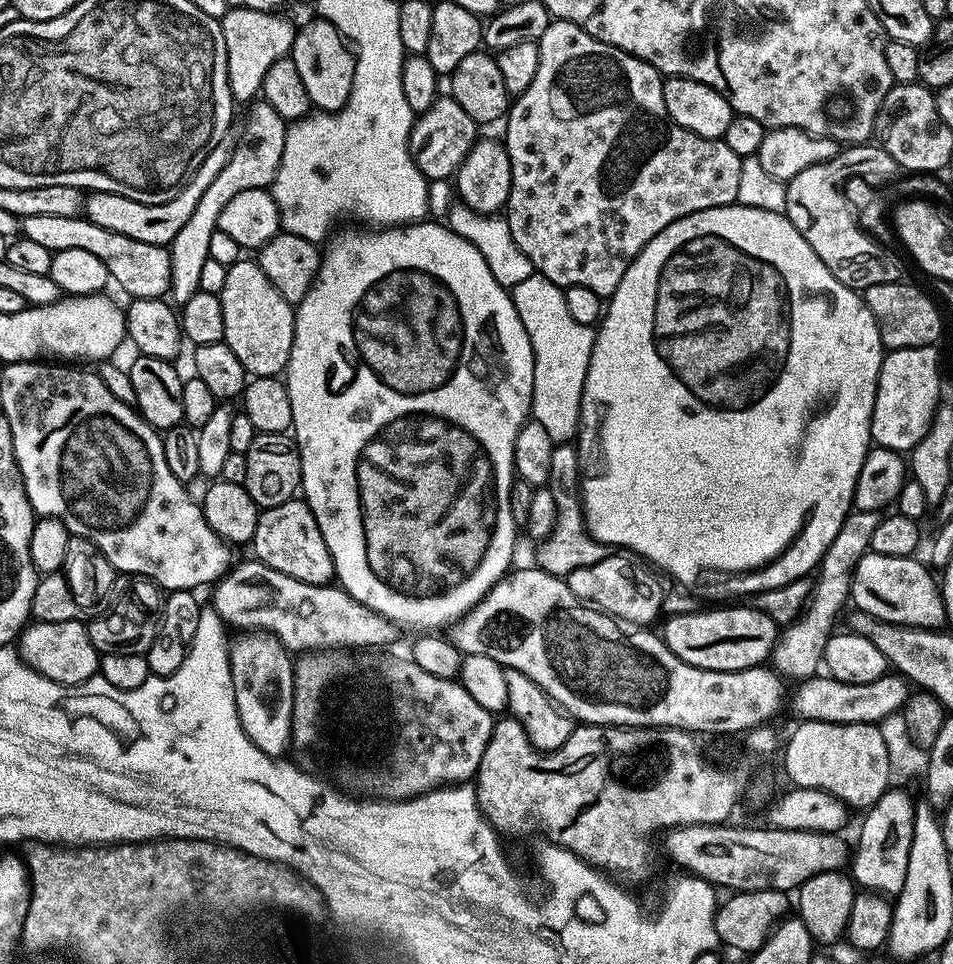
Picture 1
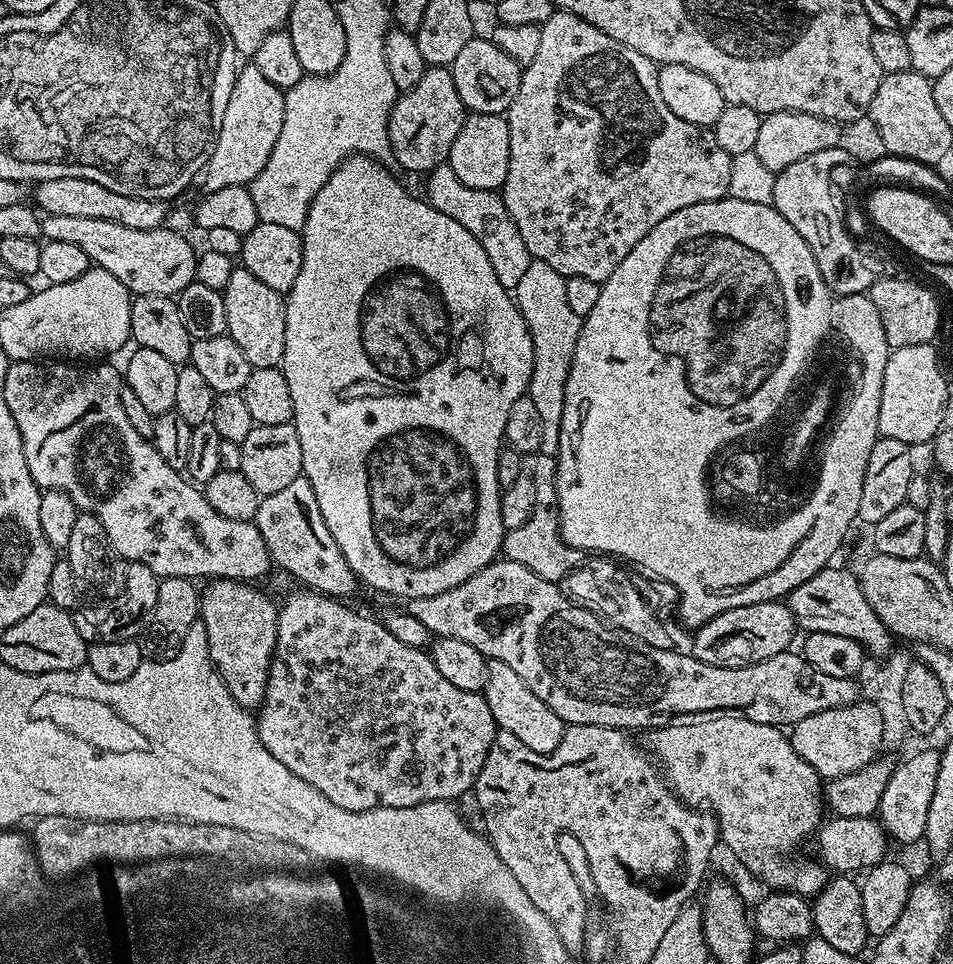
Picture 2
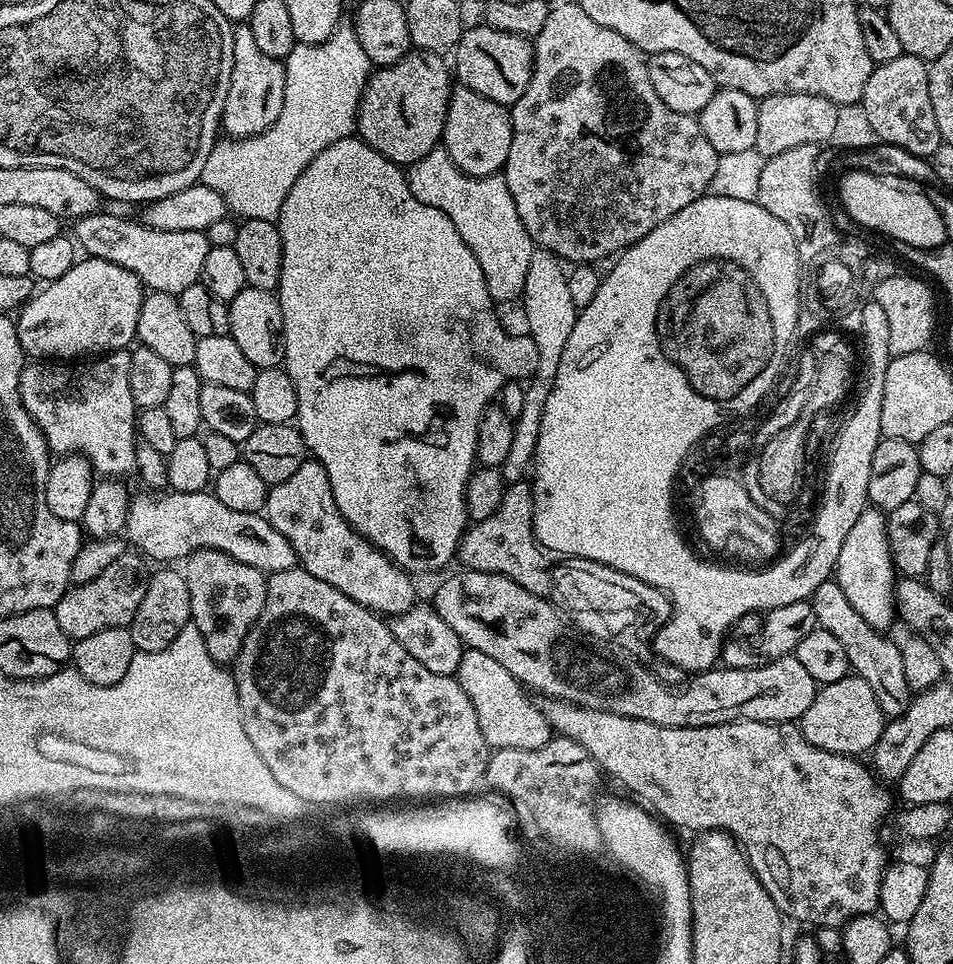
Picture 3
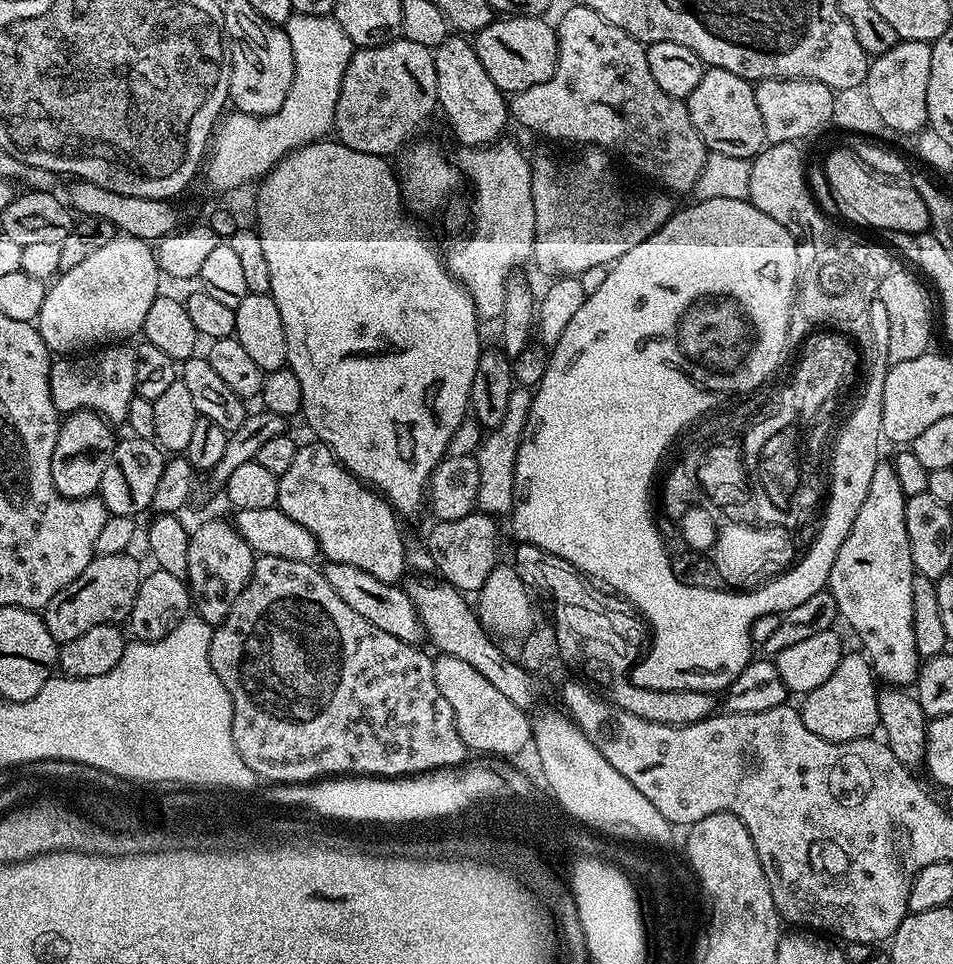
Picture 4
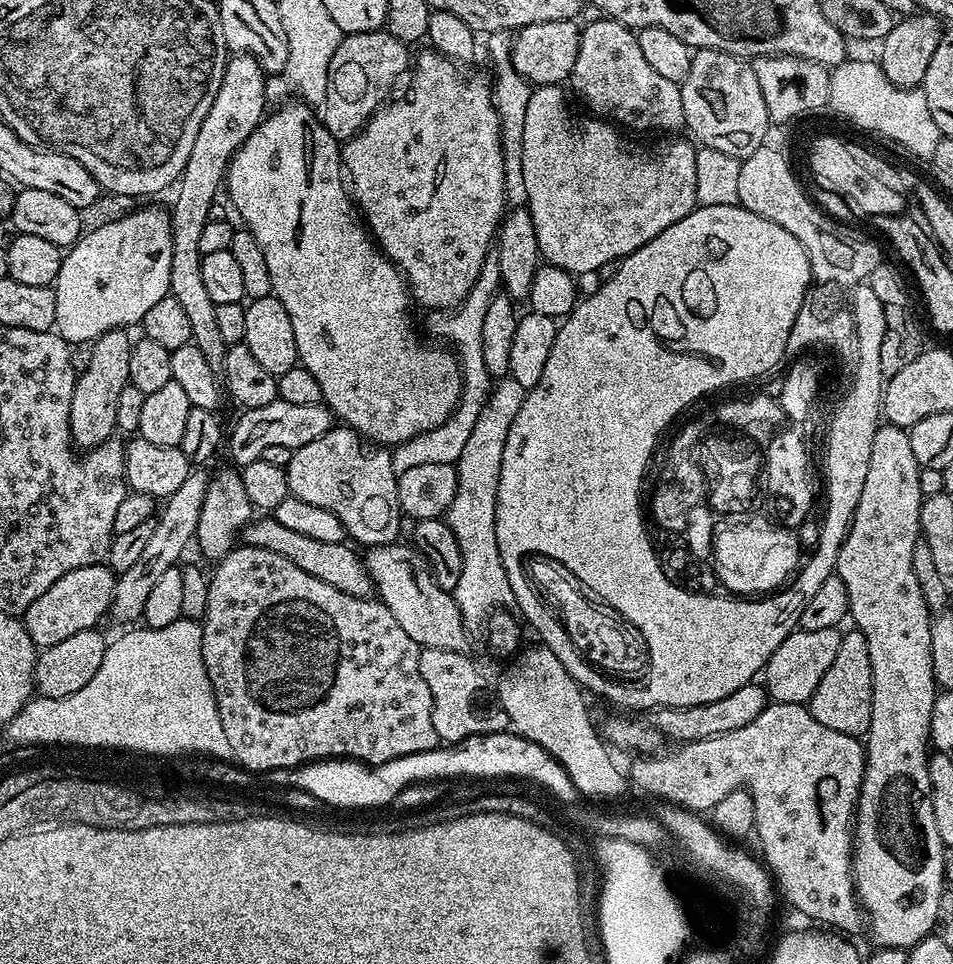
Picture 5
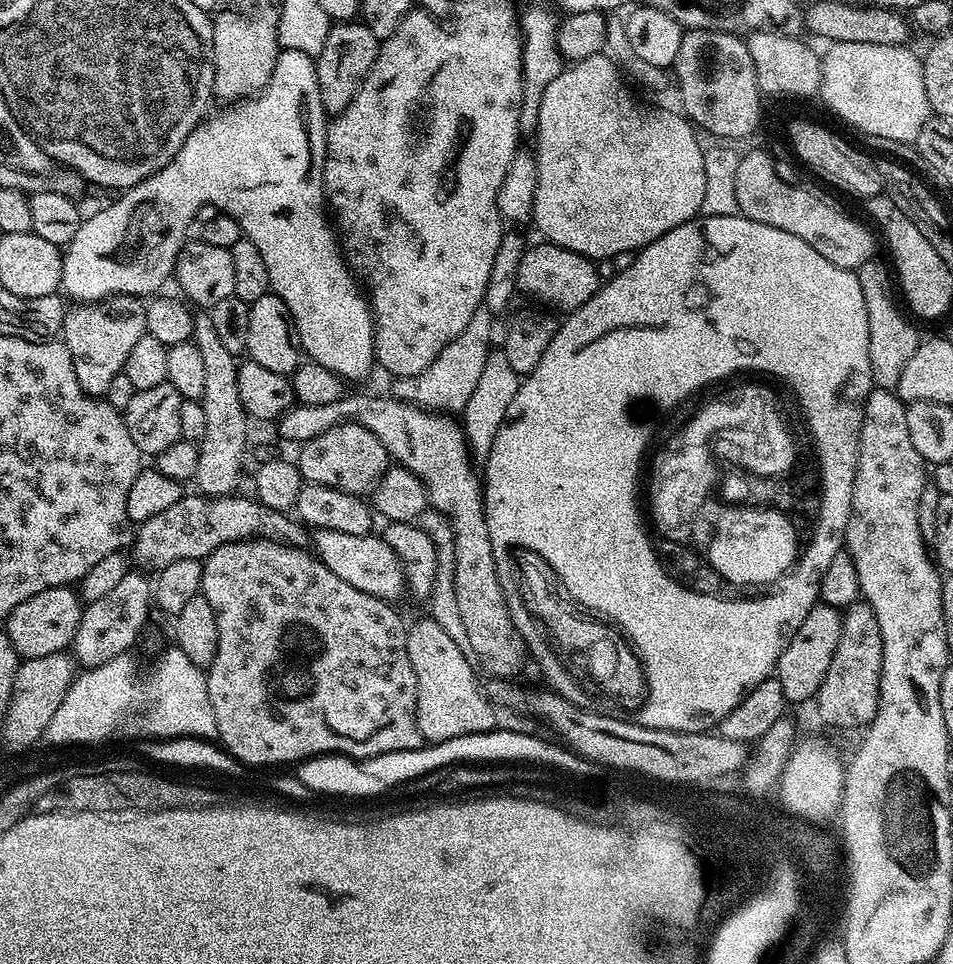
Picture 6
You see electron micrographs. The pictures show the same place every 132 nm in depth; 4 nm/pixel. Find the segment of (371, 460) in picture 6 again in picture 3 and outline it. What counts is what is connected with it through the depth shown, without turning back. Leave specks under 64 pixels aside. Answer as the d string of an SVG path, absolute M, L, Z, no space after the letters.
M305 458L302 466L298 466L298 470L294 470L294 474L286 478L286 482L278 482L269 487L268 501L264 504L263 515L267 516L274 530L278 530L278 534L282 534L286 542L290 542L299 567L314 574L314 578L322 578L322 582L334 586L334 590L342 590L346 598L358 602L364 608L384 618L402 614L418 603L416 584L412 581L415 579L403 568L399 568L386 553L379 552L366 537L359 536L342 518L334 502L334 494L330 490L330 478L315 458Z

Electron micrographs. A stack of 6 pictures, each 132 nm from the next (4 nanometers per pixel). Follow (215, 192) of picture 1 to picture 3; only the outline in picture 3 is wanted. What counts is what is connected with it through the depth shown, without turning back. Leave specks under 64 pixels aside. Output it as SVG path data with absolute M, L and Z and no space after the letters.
M247 26L232 29L234 66L230 70L230 90L226 94L222 128L229 137L241 140L262 134L282 114L286 94L286 74L281 61L269 58L258 47L258 41Z

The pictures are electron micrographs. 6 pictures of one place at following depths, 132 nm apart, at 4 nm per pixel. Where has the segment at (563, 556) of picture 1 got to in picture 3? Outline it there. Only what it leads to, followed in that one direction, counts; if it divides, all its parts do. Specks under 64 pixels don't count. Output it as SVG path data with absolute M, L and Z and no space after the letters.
M523 479L505 487L502 502L490 518L477 520L464 529L455 559L458 564L460 560L461 569L484 572L490 578L505 576L505 581L522 586L522 590L548 598L552 595L552 568L544 565L543 555L545 553L537 544L532 530L532 486Z

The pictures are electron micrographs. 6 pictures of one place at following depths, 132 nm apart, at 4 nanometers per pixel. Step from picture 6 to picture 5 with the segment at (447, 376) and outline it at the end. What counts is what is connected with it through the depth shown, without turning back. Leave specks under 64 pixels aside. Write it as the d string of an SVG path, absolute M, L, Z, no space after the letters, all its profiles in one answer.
M490 254L482 266L482 274L474 282L470 294L455 309L449 320L436 320L432 324L432 332L436 336L445 336L449 340L451 351L455 352L456 359L460 362L460 401L450 418L442 426L429 432L418 434L404 444L395 445L391 449L392 465L399 474L411 470L413 466L427 466L442 462L455 465L456 459L462 454L470 433L474 430L474 422L478 422L478 414L482 414L482 406L486 406L488 393L494 387L494 378L486 370L486 363L482 358L482 326L485 325L486 310L490 302L501 289L500 271L495 255Z

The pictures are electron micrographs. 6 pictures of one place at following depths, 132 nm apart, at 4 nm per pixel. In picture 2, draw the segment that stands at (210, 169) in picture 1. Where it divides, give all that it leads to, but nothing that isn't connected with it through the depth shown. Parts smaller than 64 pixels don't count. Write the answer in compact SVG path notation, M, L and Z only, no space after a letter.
M54 178L41 180L35 185L35 207L44 214L67 214L78 218L102 218L118 226L130 226L130 230L150 230L159 228L168 216L169 201L147 200L130 194L118 194L98 182L86 178Z

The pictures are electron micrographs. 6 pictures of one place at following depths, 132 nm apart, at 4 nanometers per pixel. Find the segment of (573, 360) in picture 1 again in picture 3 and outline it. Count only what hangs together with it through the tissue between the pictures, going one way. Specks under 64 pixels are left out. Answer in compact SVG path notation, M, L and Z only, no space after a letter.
M533 247L530 270L526 270L522 305L524 304L524 320L528 323L527 335L532 337L534 346L538 346L538 370L527 381L524 390L526 402L522 402L522 414L515 420L513 442L502 465L502 473L508 484L516 484L525 479L535 461L544 403L546 398L550 398L550 390L558 374L558 362L562 358L562 350L566 350L566 338L570 338L570 330L574 330L578 310L570 299L567 281L568 272L560 257L545 248Z

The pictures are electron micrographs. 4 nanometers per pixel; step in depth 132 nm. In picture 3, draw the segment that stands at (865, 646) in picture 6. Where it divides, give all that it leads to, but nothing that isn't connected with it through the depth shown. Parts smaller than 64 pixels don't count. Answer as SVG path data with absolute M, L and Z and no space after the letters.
M849 674L838 682L823 685L817 691L814 702L807 708L806 714L800 716L798 727L806 742L822 750L859 757L861 754L871 753L885 723L884 711L882 706L878 706L878 698L874 698L874 690L870 690L870 682L866 682L861 676Z

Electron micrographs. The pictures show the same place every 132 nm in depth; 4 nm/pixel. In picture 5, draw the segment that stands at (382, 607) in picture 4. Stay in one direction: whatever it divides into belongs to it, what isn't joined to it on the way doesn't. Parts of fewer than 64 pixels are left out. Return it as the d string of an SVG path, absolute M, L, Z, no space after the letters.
M264 514L259 518L253 519L243 530L242 540L247 547L282 554L282 558L290 558L290 562L294 562L298 570L306 570L306 574L314 574L314 578L326 582L326 586L334 586L334 590L342 590L351 596L365 598L373 595L374 589L368 569L364 566L361 553L356 553L357 549L351 543L317 542L314 538L306 538L306 534L297 534L294 530L282 526L275 515Z

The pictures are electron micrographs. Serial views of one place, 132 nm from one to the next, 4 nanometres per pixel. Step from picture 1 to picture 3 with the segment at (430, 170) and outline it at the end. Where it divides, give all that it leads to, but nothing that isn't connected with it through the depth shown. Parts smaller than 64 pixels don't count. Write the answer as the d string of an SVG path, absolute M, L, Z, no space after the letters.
M409 50L398 62L376 68L368 77L356 111L359 139L401 166L418 162L437 148L444 134L448 99L454 87L444 60L443 55L434 52Z

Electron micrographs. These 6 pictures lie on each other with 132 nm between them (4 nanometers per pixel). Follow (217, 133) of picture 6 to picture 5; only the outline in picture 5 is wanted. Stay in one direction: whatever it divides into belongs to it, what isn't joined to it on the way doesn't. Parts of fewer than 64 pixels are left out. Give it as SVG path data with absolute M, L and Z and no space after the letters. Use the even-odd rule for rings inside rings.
M295 102L296 104L284 104L276 113L265 115L264 119L261 120L260 125L257 126L255 130L250 134L250 138L246 138L244 145L238 149L232 156L232 161L228 163L228 170L226 173L226 196L232 199L231 207L234 209L236 207L236 212L238 215L244 219L243 227L250 233L254 234L254 239L258 241L258 246L262 249L262 254L266 258L266 266L270 270L270 282L272 283L271 295L276 296L282 302L282 306L286 306L286 314L290 314L290 323L294 326L294 342L296 343L296 355L298 357L299 367L310 370L310 374L314 374L314 379L318 381L318 386L322 390L322 401L327 404L328 409L332 411L333 417L341 425L353 428L356 432L360 433L361 436L366 440L372 441L373 444L379 444L381 446L395 446L398 444L404 444L410 438L414 438L418 434L423 432L429 432L434 430L438 426L442 426L450 418L450 414L456 408L456 404L460 401L460 362L456 359L455 352L449 350L447 347L439 348L436 344L427 344L426 341L420 340L420 336L416 333L416 328L412 325L412 316L408 313L408 304L410 305L410 289L404 279L401 276L398 269L396 269L395 264L380 251L375 240L370 238L370 233L359 213L359 211L354 210L353 201L350 199L349 189L346 187L346 176L342 171L342 148L341 145L336 141L336 139L328 133L324 128L324 121L319 115L316 116L311 107L303 102ZM160 208L128 212L93 232L85 231L63 253L56 275L55 331L69 345L87 345L103 332L139 325L150 306L169 295L172 218Z

